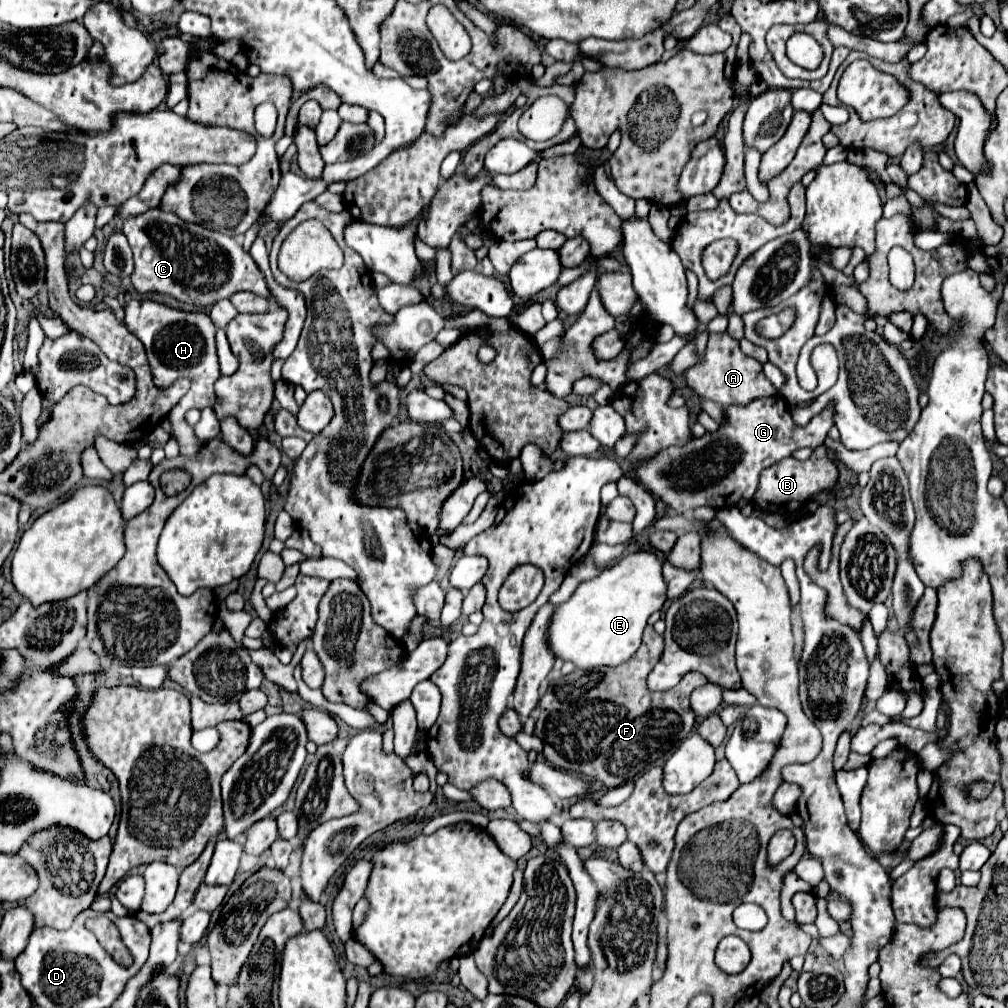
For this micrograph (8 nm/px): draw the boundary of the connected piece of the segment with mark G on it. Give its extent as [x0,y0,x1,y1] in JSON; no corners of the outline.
[634,395,836,515]

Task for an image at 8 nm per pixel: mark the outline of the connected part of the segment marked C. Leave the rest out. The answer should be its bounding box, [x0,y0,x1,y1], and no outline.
[122,207,272,307]

